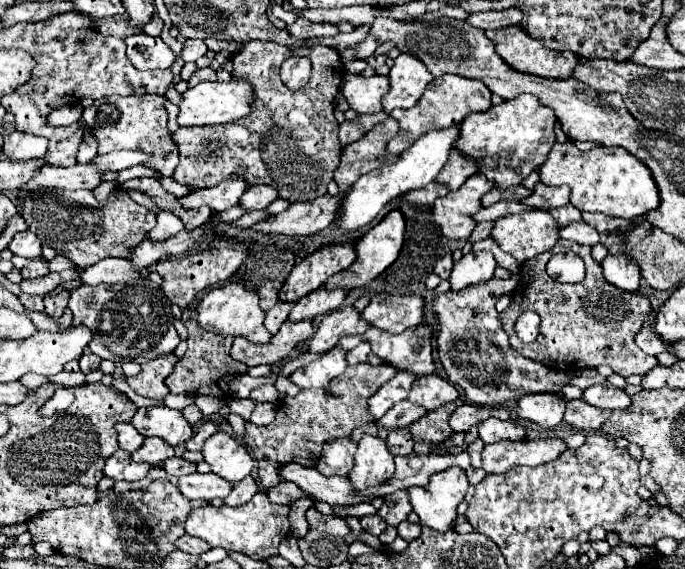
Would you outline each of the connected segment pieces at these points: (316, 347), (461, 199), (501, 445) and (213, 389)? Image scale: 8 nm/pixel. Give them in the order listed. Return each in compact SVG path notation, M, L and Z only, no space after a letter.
M353 305L339 307L339 309L335 309L323 317L317 333L309 341L309 351L315 351L315 353L329 351L337 345L337 341L341 337L365 333L367 329L369 329L369 323L365 323L359 317L359 311Z
M471 175L459 189L449 191L445 197L437 199L433 203L433 219L441 229L441 235L445 235L447 239L467 239L475 227L475 221L471 219L473 213L477 213L481 209L481 197L493 189L493 181L487 181L483 175Z
M535 439L535 441L499 441L483 447L481 469L487 475L505 475L519 465L537 467L557 459L565 451L561 439Z
M193 307L183 311L183 325L189 331L187 337L187 351L185 355L177 361L169 377L165 379L165 385L169 387L171 393L187 393L187 395L213 395L213 397L227 397L229 393L229 383L247 371L247 365L231 359L229 349L233 339L223 337L217 333L209 333L197 325L197 311Z

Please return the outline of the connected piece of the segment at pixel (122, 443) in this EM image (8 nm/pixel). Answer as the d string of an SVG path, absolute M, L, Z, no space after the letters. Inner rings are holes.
M117 423L115 429L117 429L117 435L119 435L119 447L123 451L133 453L133 451L137 451L141 447L145 437L141 433L137 433L137 429L131 423Z

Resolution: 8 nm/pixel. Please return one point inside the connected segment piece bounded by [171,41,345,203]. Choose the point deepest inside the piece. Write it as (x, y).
(289, 141)

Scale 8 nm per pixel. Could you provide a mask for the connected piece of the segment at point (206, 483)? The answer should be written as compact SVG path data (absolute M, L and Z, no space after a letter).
M193 473L193 475L185 475L179 479L177 483L179 491L187 497L187 499L223 499L231 493L231 483L217 477L215 473Z

